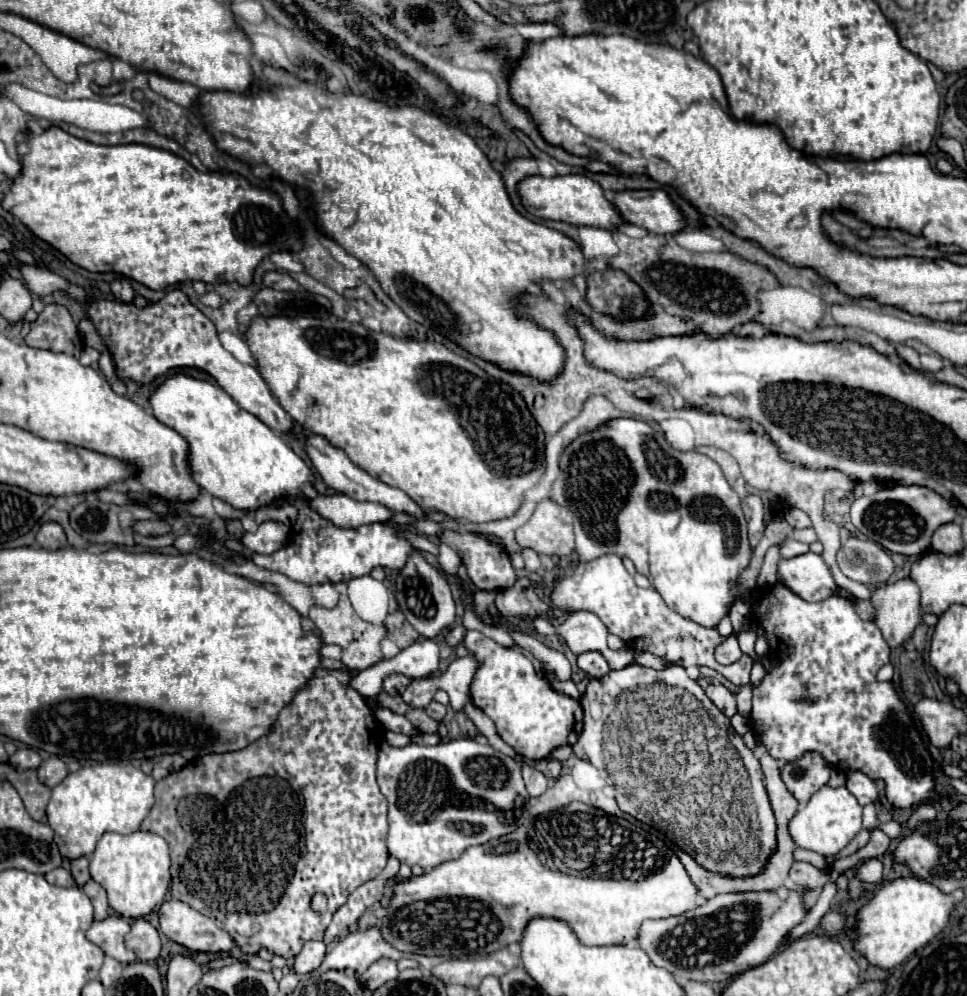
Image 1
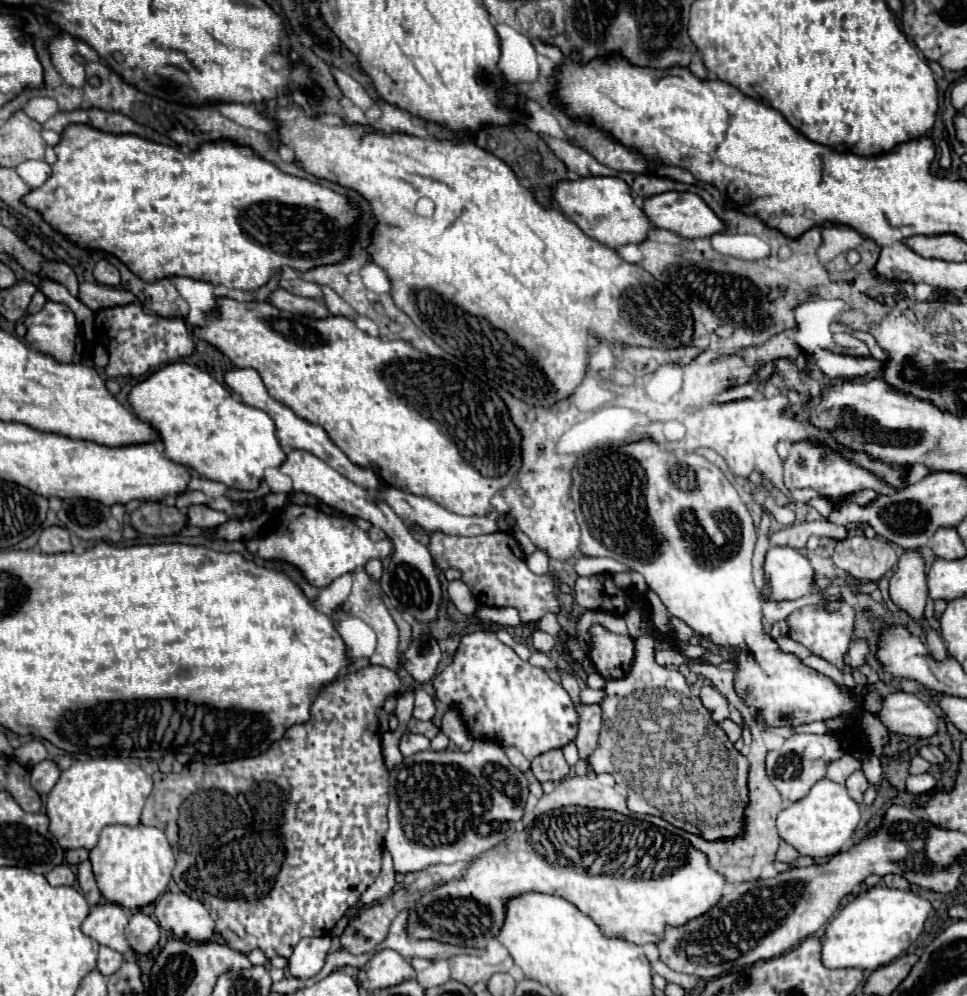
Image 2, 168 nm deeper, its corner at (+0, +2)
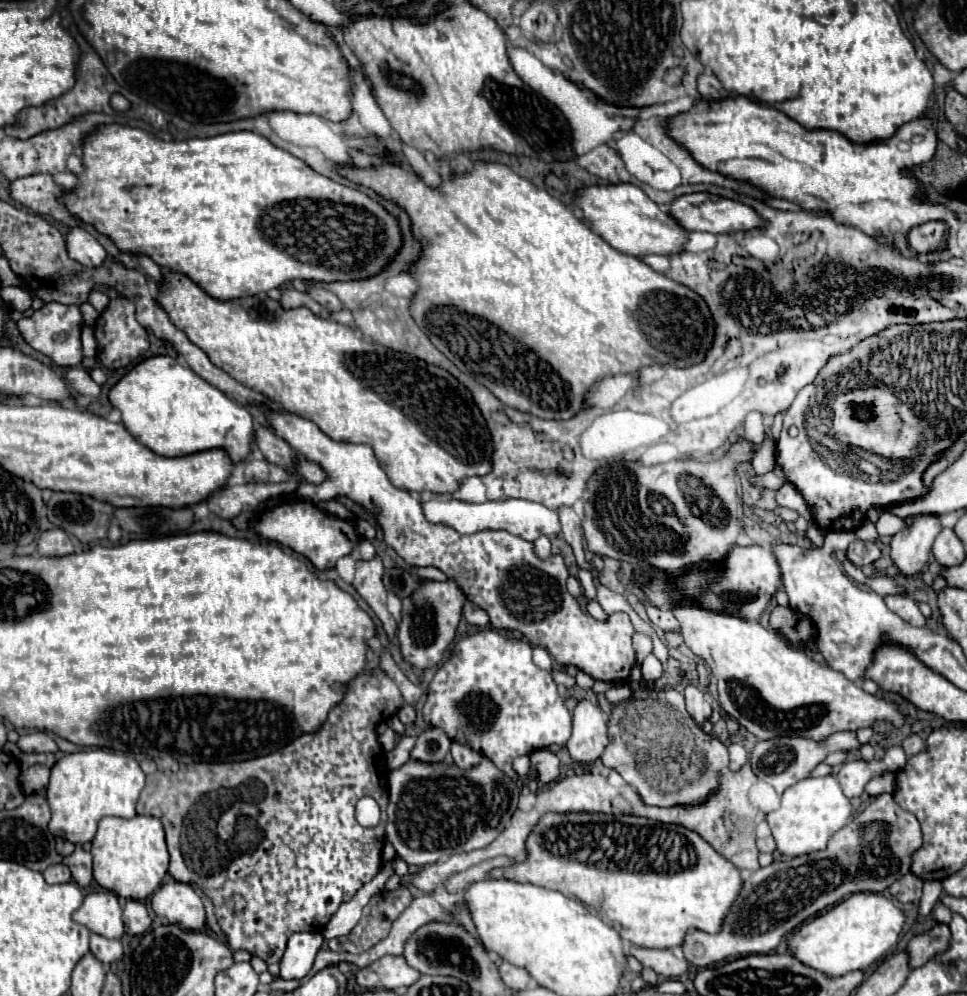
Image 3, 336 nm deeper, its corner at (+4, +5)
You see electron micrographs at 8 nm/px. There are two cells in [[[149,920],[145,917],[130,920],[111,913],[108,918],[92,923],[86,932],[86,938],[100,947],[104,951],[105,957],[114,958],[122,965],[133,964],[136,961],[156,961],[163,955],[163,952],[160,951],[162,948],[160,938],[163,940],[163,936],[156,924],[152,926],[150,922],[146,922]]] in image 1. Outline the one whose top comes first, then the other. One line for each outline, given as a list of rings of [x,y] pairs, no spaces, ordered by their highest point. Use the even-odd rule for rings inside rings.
[[[111,913],[102,921],[95,921],[86,932],[86,938],[99,946],[105,957],[114,958],[120,964],[133,964],[136,954],[125,943],[125,936],[130,932],[132,920]]]
[[[145,917],[133,919],[130,932],[125,936],[126,946],[134,951],[137,961],[152,962],[163,955],[160,951],[160,938],[163,940],[163,936],[156,924],[152,926],[146,922],[149,920]]]

